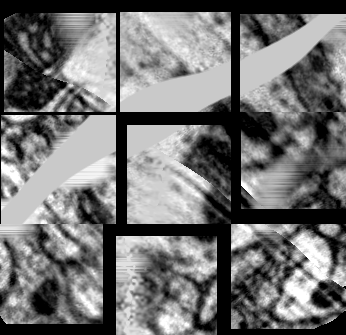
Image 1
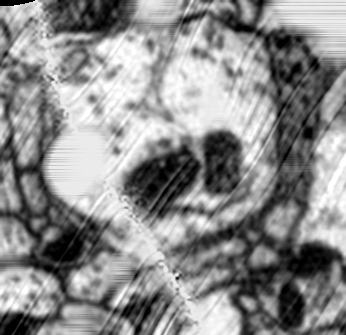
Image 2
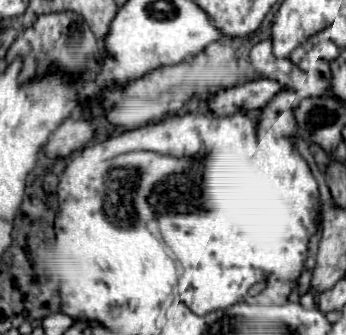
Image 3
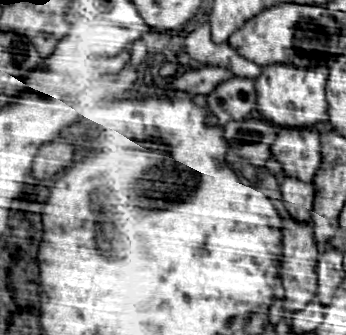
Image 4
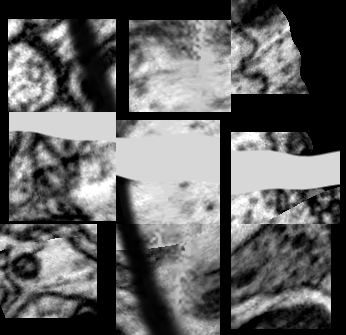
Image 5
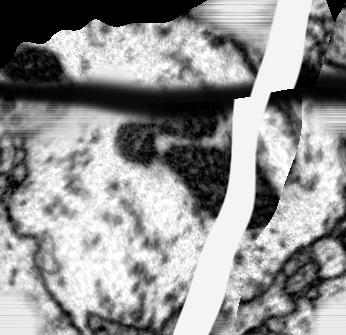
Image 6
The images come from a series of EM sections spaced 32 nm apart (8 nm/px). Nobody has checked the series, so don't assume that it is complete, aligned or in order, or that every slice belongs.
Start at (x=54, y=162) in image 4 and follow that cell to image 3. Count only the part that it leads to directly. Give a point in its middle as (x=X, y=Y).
(x=75, y=135)

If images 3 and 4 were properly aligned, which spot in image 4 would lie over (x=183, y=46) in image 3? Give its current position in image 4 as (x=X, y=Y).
(x=119, y=39)

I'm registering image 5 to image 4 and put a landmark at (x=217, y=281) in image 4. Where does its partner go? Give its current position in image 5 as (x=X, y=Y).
(x=178, y=96)

